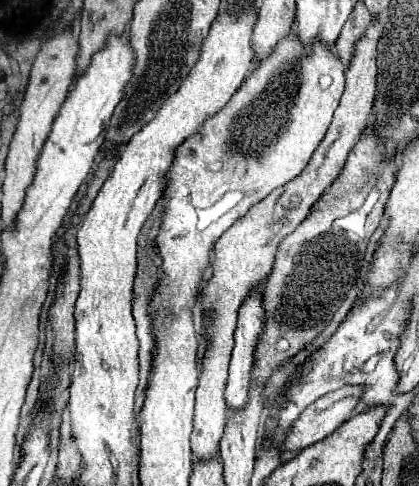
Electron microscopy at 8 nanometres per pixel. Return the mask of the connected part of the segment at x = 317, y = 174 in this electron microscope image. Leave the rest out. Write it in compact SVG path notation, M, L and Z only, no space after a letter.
M372 18L370 26L362 34L362 38L354 44L354 56L346 70L346 90L340 98L340 106L334 112L332 124L322 140L322 144L316 148L310 164L306 170L288 182L286 186L280 186L278 190L270 192L262 202L252 206L246 216L238 218L214 244L214 260L212 260L212 274L206 280L202 294L200 294L200 306L202 312L210 318L210 326L206 328L206 352L202 356L202 374L200 384L196 388L196 412L194 412L194 430L192 430L192 452L198 460L212 458L218 452L218 442L222 438L222 430L226 424L226 400L224 400L224 388L228 380L228 364L230 354L234 348L234 330L236 330L236 318L238 308L248 298L250 290L254 290L264 278L268 278L272 270L272 260L278 248L280 238L290 234L302 218L312 210L312 206L318 202L318 198L328 190L328 186L338 178L350 150L360 138L360 132L364 130L372 104L374 104L374 92L376 92L376 58L378 58L378 40L382 36L382 28L378 18Z

